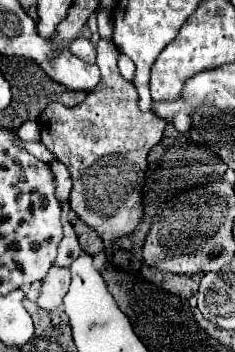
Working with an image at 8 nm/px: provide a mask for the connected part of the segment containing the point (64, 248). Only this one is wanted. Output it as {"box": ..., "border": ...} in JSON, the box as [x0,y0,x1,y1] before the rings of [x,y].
{"box":[55,202,81,266],"border":[[[61,202],[61,222],[63,222],[63,240],[59,244],[59,254],[55,264],[57,266],[71,266],[71,262],[81,254],[81,246],[77,242],[77,236],[73,232],[73,226],[69,222],[69,204]]]}

